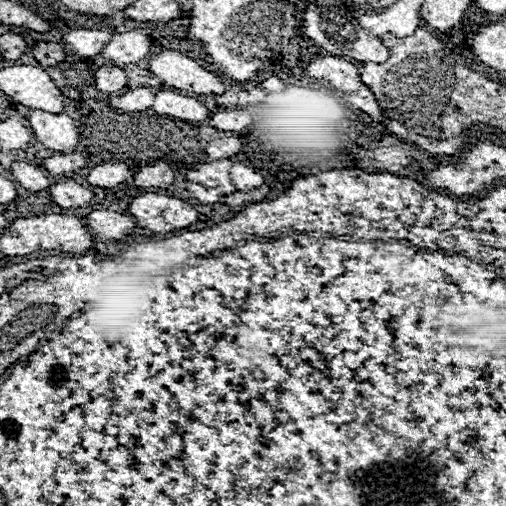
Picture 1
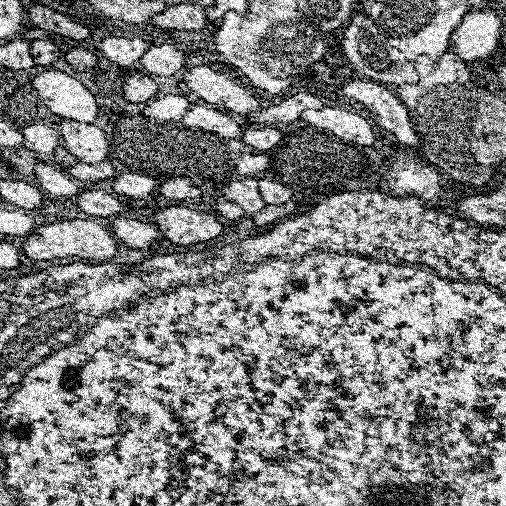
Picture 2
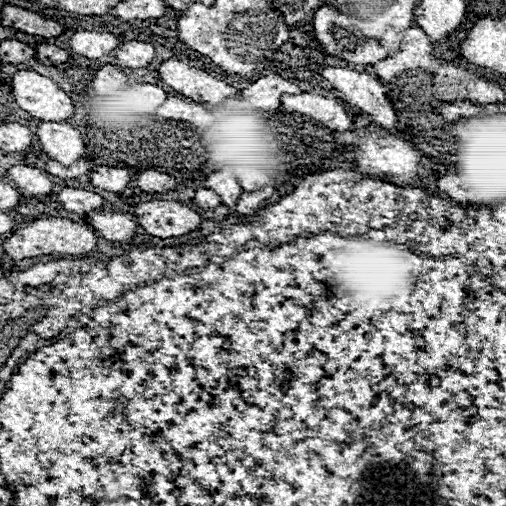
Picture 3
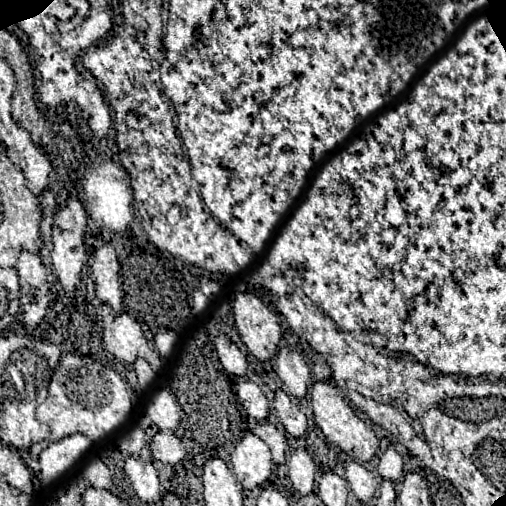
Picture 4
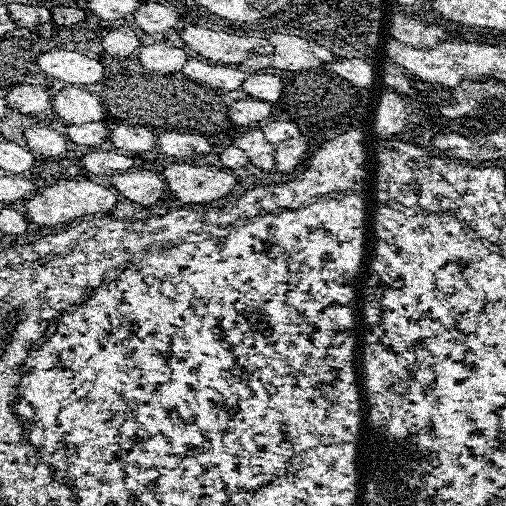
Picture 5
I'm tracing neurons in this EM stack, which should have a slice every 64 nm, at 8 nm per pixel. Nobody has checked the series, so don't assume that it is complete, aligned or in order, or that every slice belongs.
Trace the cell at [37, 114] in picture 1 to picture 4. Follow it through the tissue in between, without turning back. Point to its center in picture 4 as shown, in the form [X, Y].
[251, 459]

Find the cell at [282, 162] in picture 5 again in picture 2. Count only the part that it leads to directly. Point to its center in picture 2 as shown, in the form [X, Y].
[271, 215]

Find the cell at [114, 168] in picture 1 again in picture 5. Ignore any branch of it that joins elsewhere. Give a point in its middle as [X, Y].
[135, 139]

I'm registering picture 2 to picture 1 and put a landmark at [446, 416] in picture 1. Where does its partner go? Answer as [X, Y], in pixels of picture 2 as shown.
[458, 442]

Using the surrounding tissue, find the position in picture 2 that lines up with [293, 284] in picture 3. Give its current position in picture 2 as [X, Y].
[312, 302]

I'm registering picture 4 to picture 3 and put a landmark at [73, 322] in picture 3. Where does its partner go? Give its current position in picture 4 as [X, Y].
[397, 358]

